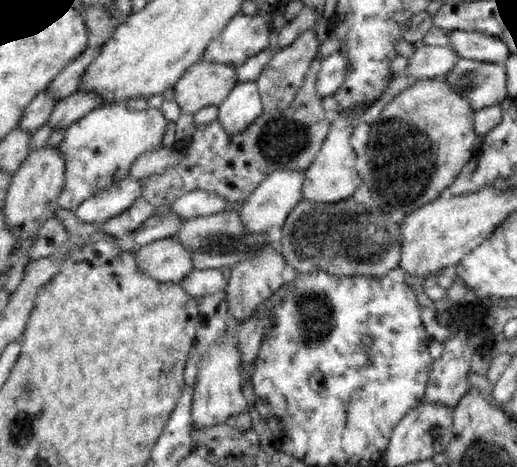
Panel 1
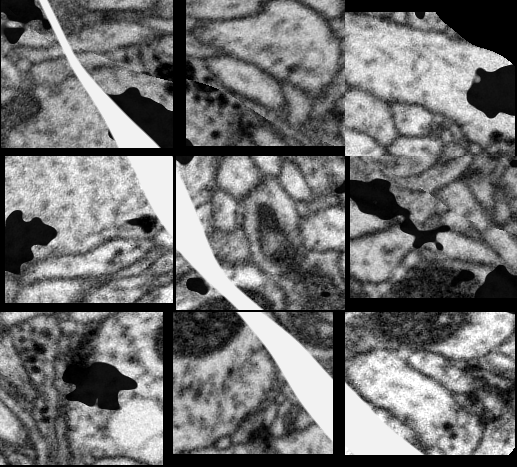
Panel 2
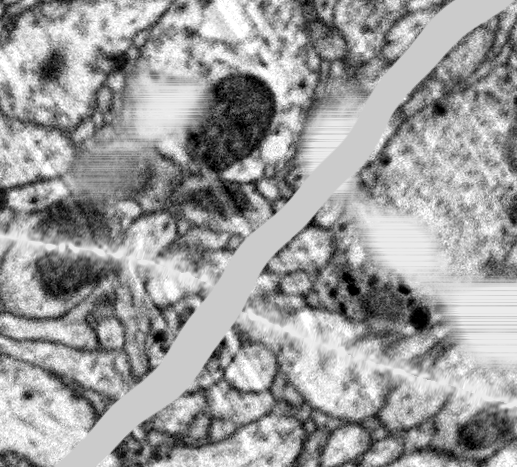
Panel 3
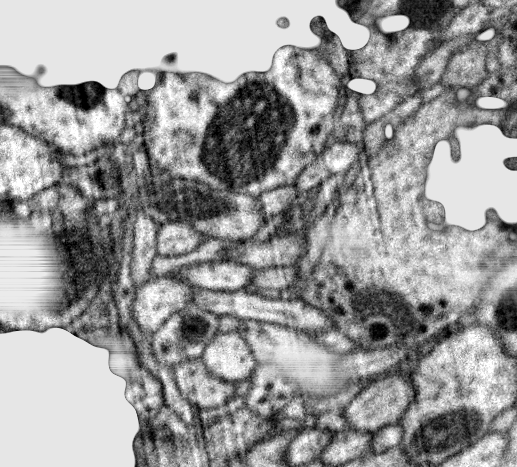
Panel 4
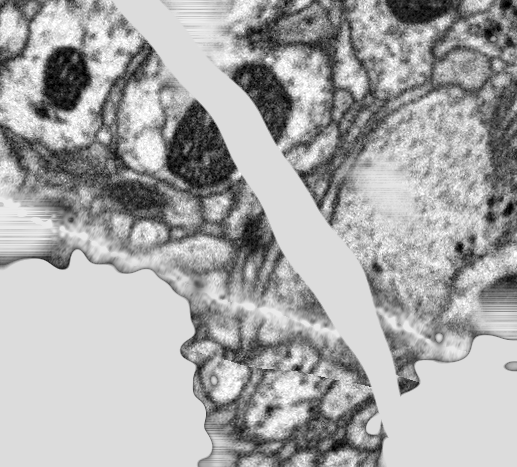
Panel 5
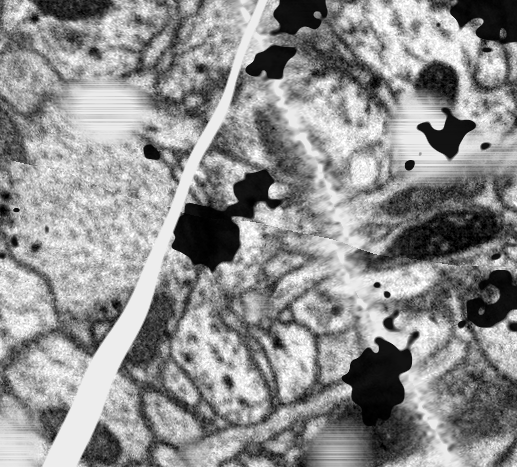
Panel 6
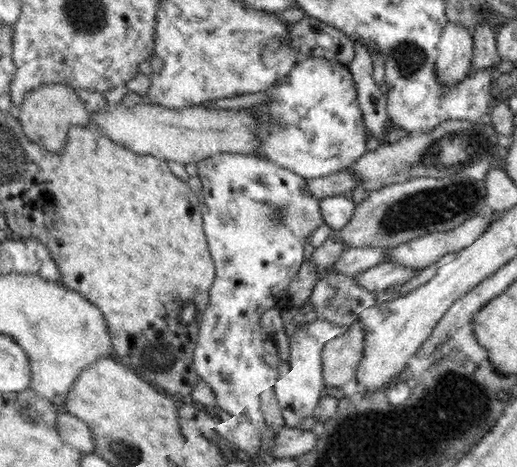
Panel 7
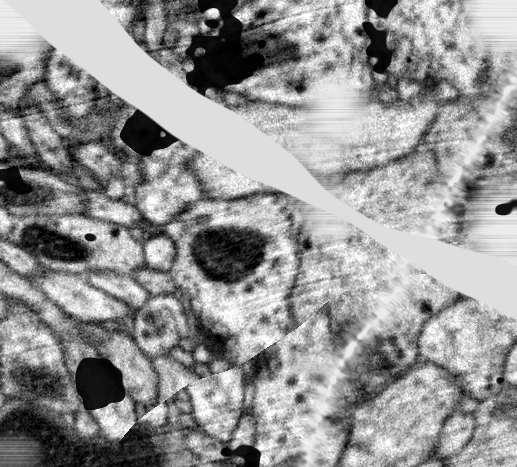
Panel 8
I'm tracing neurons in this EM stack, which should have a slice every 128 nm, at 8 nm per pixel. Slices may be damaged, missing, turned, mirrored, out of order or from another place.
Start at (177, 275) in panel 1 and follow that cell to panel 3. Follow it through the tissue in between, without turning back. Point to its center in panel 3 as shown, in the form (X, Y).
(312, 249)

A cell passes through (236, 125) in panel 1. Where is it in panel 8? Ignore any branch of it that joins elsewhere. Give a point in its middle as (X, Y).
(215, 387)

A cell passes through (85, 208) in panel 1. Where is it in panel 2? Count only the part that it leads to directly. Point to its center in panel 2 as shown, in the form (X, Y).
(250, 81)

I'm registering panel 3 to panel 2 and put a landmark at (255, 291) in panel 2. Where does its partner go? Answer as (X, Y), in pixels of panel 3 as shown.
(225, 161)

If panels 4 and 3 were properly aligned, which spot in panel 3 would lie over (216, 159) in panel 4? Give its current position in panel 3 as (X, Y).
(198, 148)

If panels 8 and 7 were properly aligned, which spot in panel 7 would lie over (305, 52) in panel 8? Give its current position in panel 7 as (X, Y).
(210, 54)

